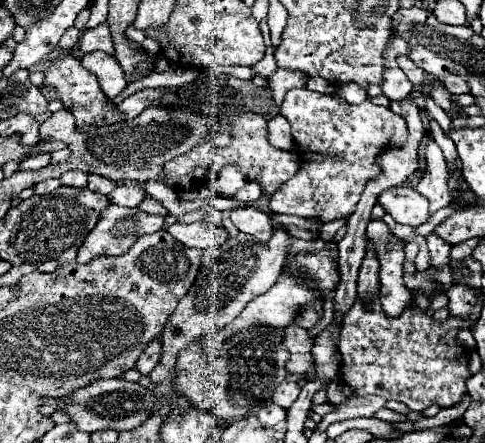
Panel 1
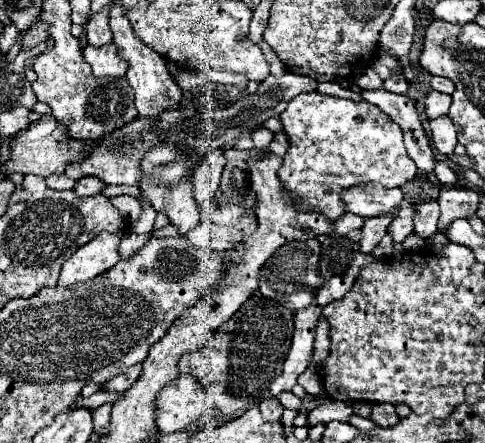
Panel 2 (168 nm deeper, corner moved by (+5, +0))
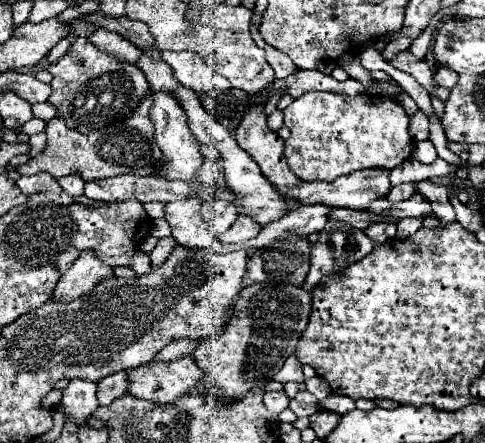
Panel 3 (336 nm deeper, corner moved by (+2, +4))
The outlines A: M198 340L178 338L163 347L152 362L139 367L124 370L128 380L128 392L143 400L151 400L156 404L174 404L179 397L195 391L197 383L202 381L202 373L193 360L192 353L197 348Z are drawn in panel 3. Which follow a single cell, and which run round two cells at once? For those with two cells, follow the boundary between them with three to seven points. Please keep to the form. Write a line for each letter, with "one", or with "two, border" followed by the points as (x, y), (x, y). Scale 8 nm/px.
A: two, border (191, 355), (187, 354), (173, 360), (154, 360)

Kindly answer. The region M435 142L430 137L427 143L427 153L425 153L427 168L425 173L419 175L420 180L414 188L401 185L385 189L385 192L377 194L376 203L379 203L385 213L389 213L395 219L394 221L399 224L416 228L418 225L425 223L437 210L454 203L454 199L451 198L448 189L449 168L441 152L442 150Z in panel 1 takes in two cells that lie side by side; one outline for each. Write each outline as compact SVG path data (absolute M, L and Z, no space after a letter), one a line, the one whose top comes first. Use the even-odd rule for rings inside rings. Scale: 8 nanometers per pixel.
M430 137L427 143L427 153L425 153L426 171L419 175L419 182L414 187L417 193L426 197L429 201L429 215L454 203L448 189L449 168L444 159L442 150Z
M395 186L377 194L377 201L394 221L416 228L425 223L429 215L429 201L411 186Z

